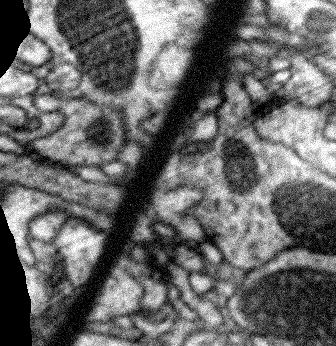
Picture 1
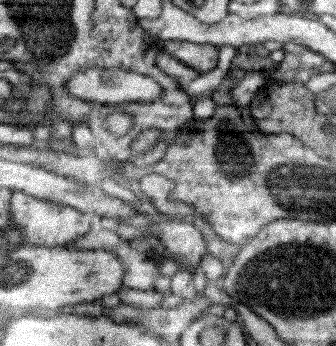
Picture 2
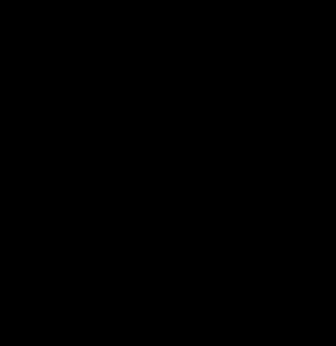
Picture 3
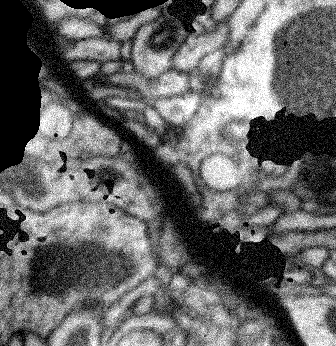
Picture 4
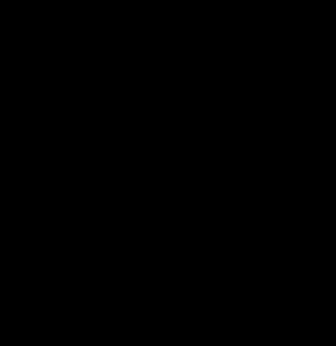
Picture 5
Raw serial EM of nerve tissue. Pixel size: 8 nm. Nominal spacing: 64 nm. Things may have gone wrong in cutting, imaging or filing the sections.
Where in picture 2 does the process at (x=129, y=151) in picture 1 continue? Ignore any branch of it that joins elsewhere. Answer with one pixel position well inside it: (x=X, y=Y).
(x=61, y=130)

